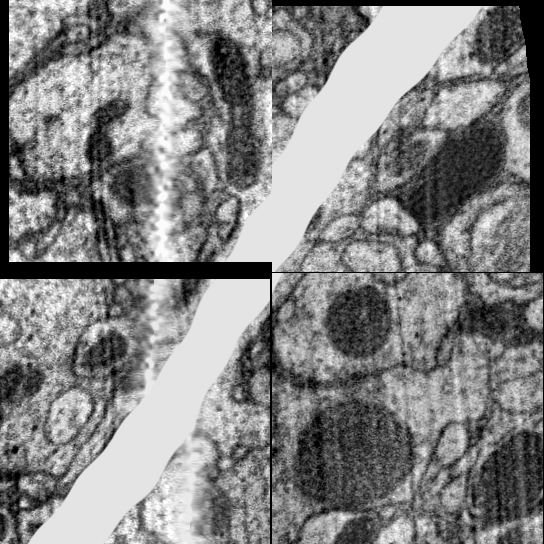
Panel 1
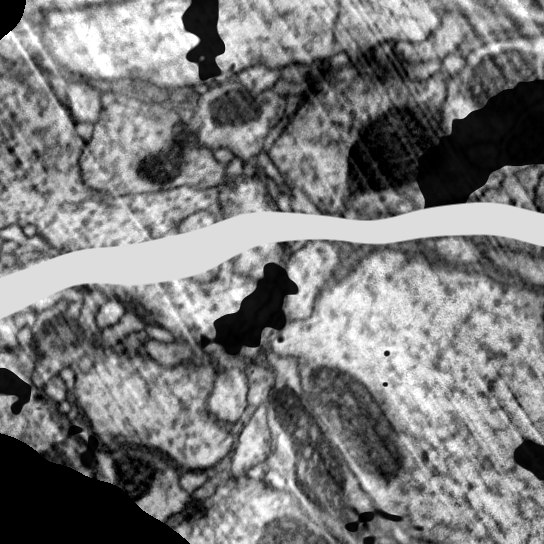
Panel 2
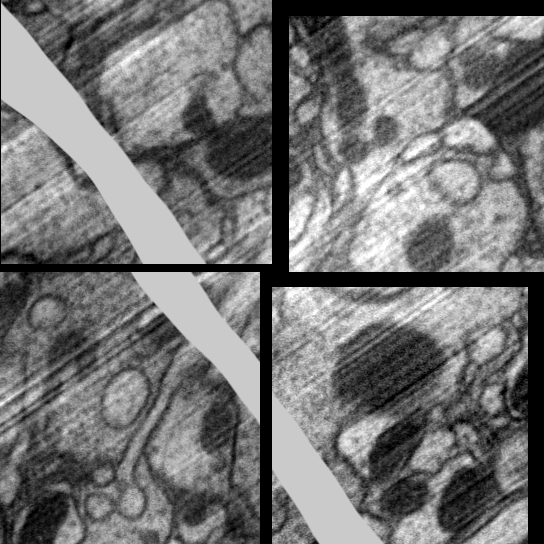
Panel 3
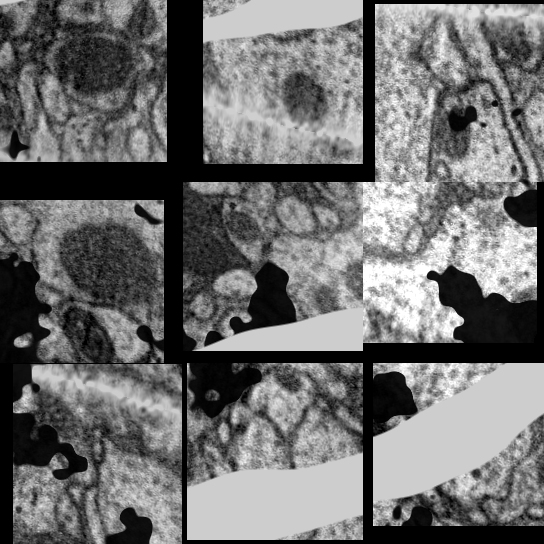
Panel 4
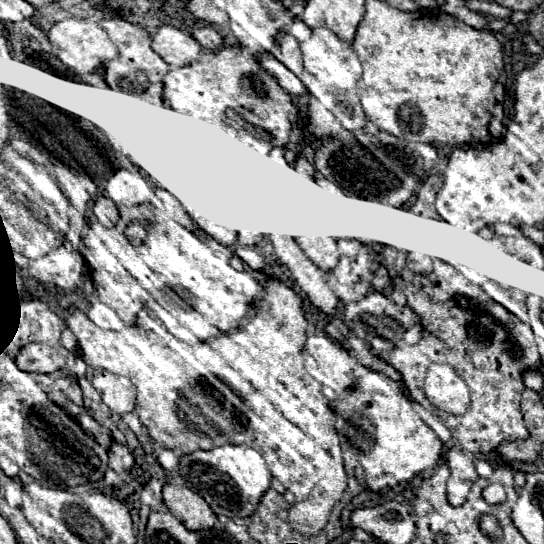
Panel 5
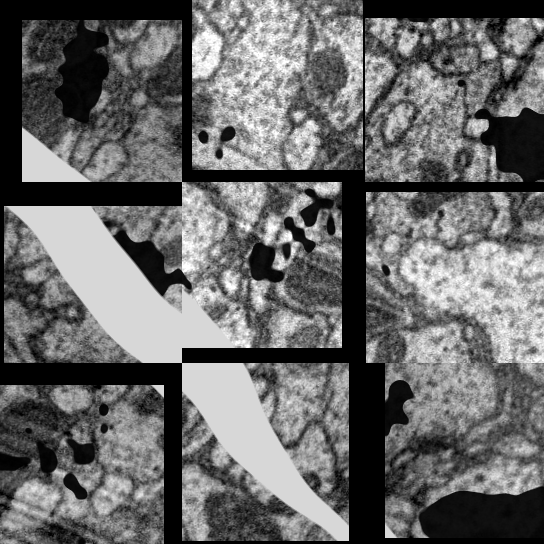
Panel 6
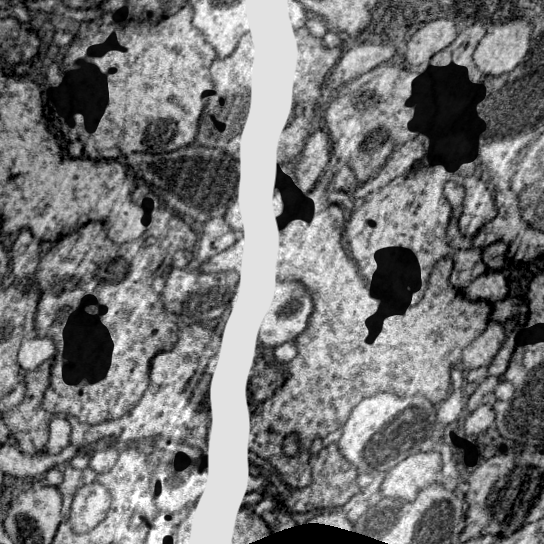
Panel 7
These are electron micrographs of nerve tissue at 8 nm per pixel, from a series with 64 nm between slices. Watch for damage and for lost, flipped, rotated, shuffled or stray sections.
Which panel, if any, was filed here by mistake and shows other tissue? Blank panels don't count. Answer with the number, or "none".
2

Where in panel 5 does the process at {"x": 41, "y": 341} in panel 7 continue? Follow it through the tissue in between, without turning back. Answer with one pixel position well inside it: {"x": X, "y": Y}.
{"x": 534, "y": 379}

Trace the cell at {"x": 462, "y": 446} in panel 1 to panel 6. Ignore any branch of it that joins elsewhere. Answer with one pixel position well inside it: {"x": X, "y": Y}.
{"x": 109, "y": 157}

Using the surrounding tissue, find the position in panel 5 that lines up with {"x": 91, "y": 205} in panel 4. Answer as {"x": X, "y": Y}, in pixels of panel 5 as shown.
{"x": 179, "y": 359}

